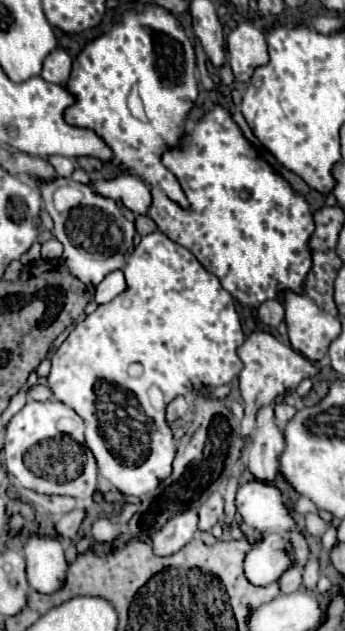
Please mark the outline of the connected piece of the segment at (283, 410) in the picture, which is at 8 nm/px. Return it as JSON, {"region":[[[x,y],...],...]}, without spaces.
{"region":[[[279,403],[279,405],[275,405],[275,415],[277,415],[279,423],[287,423],[287,421],[291,421],[291,419],[295,417],[295,413],[297,413],[297,409],[291,407],[291,405],[287,405],[287,403]]]}

